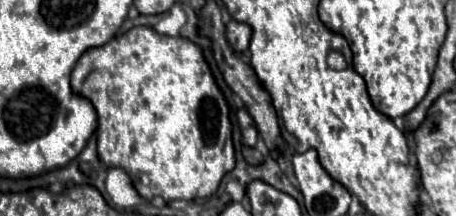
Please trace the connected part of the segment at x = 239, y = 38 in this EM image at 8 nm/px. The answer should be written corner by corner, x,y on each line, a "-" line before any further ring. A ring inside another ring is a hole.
234,19
226,25
226,39
230,41
230,45
234,47
234,51
238,51
238,53
242,53
242,51
248,49
250,37
252,37
252,27
250,25
234,21

